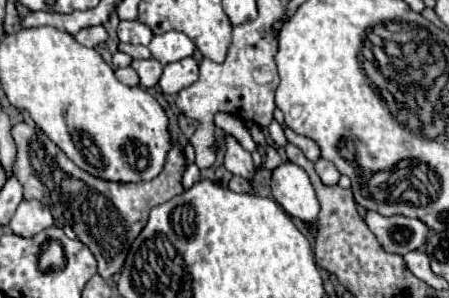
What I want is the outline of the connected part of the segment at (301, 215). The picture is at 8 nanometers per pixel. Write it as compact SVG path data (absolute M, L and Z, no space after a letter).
M286 160L278 168L274 168L272 194L274 194L274 200L292 218L298 218L310 226L318 220L320 202L308 180L308 174L294 162Z

